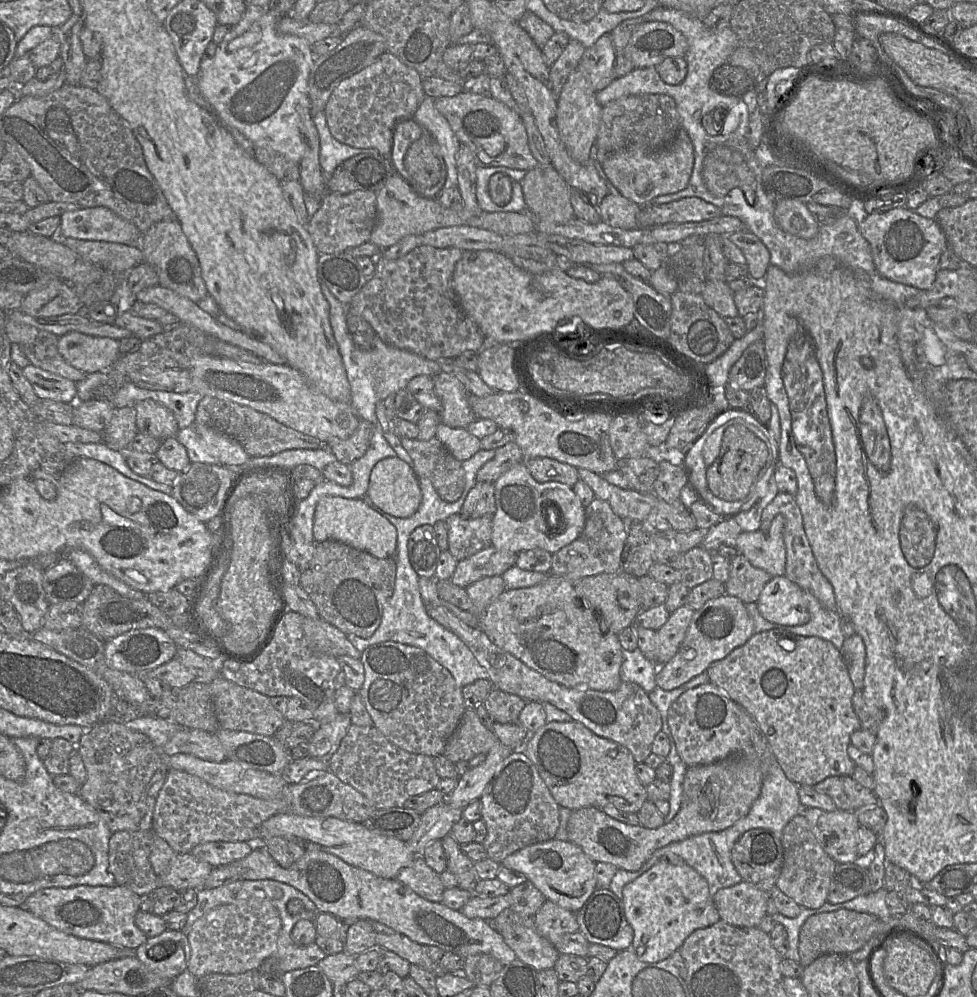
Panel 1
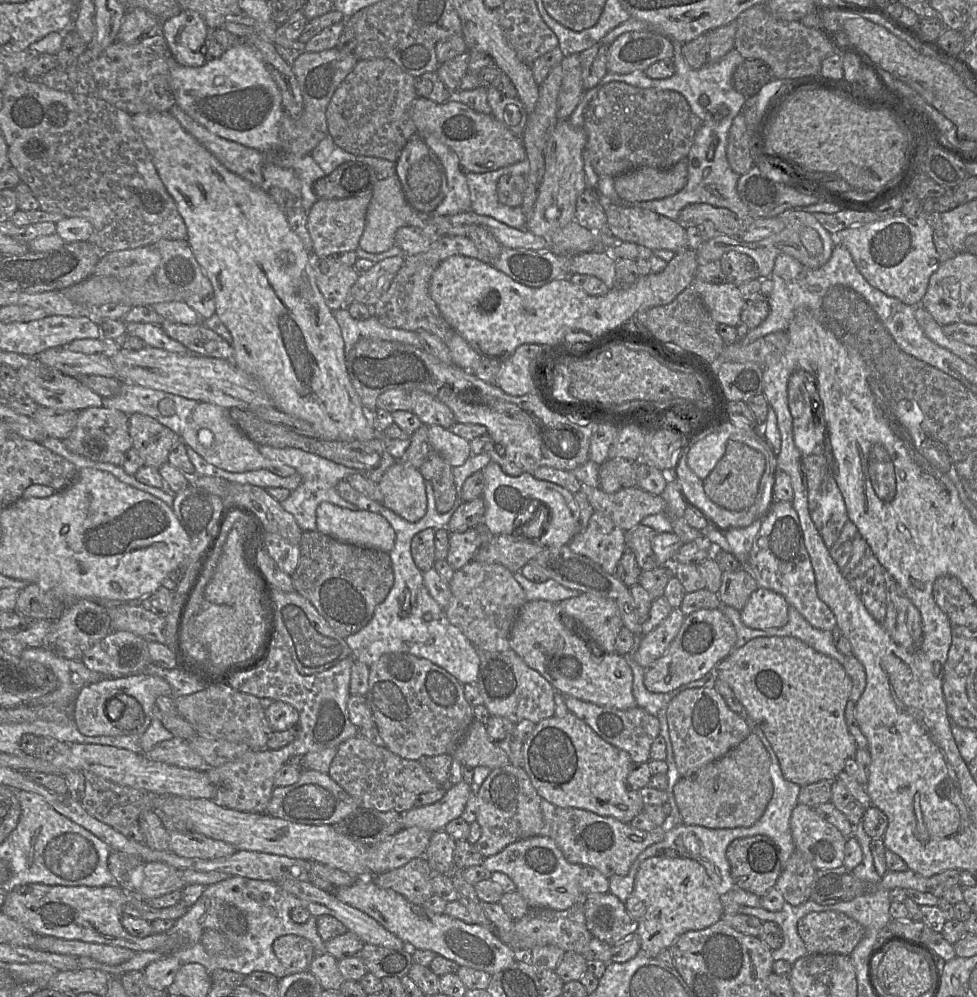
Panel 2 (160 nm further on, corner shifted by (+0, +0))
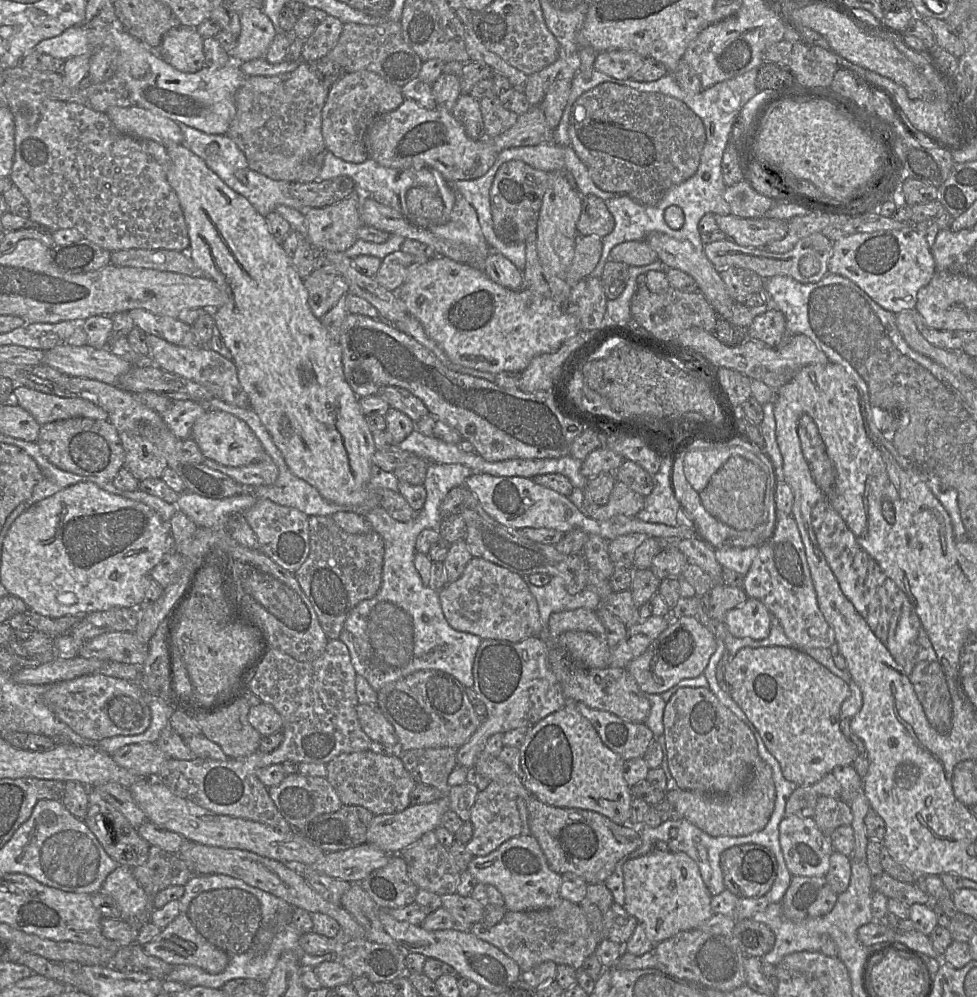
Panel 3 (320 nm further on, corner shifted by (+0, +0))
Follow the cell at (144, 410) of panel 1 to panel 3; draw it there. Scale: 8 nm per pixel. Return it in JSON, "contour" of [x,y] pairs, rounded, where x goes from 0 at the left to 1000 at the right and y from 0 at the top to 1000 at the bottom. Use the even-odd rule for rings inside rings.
{"contour":[[[134,432],[123,433],[123,440],[128,453],[126,468],[142,482],[166,479],[171,462],[156,443]]]}

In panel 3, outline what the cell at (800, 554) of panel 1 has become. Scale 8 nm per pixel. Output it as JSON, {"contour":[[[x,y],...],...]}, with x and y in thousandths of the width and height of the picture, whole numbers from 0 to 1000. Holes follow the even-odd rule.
{"contour":[[[797,517],[790,543],[776,548],[776,555],[762,578],[762,592],[767,600],[778,602],[793,618],[812,649],[819,652],[850,650],[855,645],[853,630],[836,605],[824,549],[811,517]]]}

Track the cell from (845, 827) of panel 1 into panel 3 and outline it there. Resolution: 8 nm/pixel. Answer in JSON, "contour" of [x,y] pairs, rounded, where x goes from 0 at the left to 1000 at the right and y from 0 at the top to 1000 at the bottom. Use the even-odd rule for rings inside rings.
{"contour":[[[807,817],[797,828],[797,842],[806,871],[812,879],[844,879],[854,855],[851,840],[845,839],[830,819]]]}

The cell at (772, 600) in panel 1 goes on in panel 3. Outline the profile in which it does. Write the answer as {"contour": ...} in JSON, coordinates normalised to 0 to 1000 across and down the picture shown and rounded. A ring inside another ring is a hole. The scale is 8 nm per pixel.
{"contour":[[[767,600],[757,608],[744,614],[740,625],[754,640],[780,642],[788,635],[789,615],[776,601]]]}

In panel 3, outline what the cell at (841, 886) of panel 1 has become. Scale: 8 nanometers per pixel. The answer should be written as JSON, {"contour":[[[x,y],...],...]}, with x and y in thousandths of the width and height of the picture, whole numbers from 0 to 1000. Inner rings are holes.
{"contour":[[[812,879],[798,905],[802,919],[819,925],[846,917],[857,902],[843,879]]]}

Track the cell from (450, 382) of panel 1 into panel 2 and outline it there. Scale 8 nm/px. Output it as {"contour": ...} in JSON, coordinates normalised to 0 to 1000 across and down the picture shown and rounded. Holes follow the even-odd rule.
{"contour":[[[431,392],[420,393],[421,413],[423,413],[437,427],[449,426],[461,430],[467,423],[461,409],[442,396]]]}

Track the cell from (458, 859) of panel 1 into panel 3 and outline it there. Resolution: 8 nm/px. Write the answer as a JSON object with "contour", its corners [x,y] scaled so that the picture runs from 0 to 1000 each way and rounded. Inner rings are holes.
{"contour":[[[575,903],[572,908],[558,913],[519,914],[510,927],[497,930],[492,924],[484,928],[481,934],[525,962],[534,975],[559,964],[596,973],[599,962],[608,957],[614,945],[608,939],[594,908],[581,903]]]}

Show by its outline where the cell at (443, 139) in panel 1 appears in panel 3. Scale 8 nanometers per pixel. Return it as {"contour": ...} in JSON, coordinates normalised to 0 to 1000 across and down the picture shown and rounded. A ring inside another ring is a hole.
{"contour":[[[466,191],[466,205],[460,222],[437,230],[448,238],[477,246],[483,259],[478,265],[496,273],[496,262],[503,249],[494,236],[486,209],[471,193]]]}

